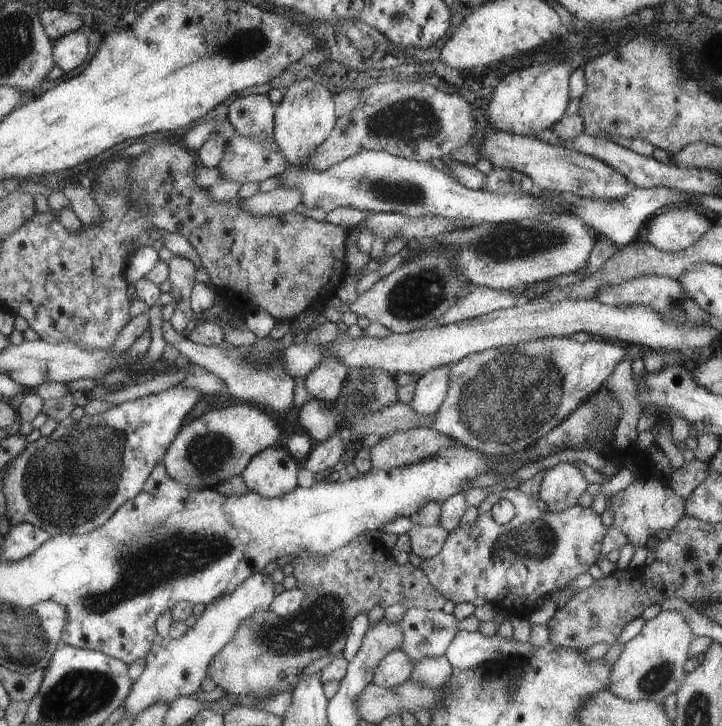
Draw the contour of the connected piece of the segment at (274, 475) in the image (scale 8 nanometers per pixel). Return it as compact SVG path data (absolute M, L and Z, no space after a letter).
M266 448L244 468L240 475L249 491L260 496L286 496L296 488L298 462L281 448Z

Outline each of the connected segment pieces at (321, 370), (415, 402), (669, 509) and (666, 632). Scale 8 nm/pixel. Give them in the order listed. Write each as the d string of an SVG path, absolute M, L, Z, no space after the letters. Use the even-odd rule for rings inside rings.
M326 358L318 364L316 370L306 376L306 388L312 397L334 404L344 392L348 372L349 368L344 362L336 358Z
M451 364L432 369L414 382L415 396L408 402L408 406L418 416L430 416L438 411L448 389L450 368Z
M649 477L634 480L626 490L609 498L608 507L614 512L614 527L626 536L628 543L637 547L646 547L650 536L666 529L672 530L685 515L685 500L676 496L672 489L664 489L658 479Z
M662 610L658 616L645 622L637 636L625 644L618 660L612 664L610 682L606 691L622 700L663 702L668 694L676 693L684 681L684 666L694 634L678 610Z

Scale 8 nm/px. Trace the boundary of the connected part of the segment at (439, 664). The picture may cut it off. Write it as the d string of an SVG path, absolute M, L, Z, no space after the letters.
M446 654L437 658L424 657L414 666L411 680L432 688L438 688L448 682L452 670L452 665Z

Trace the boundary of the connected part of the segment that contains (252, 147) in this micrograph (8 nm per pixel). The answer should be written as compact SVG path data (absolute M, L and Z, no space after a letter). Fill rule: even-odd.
M234 136L227 142L218 170L223 180L261 182L278 177L290 165L273 136Z

